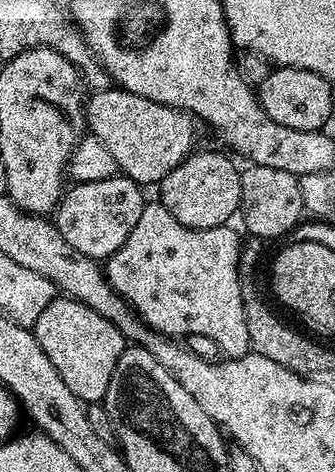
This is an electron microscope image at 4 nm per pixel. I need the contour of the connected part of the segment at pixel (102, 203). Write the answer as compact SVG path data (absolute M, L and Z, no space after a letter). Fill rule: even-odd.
M122 175L100 181L80 181L64 192L55 207L53 223L69 247L86 257L106 259L129 239L129 231L133 231L137 219L141 219L145 204L143 193L136 181Z

